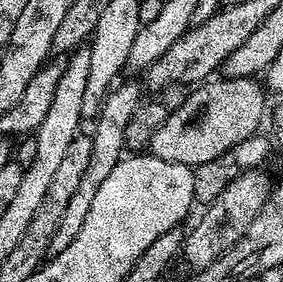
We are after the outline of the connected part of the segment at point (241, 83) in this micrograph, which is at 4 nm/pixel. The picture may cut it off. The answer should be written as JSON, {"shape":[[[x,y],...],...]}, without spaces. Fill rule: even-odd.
{"shape":[[[222,77],[221,82],[206,81],[196,88],[190,89],[187,100],[178,110],[171,110],[167,120],[151,136],[147,147],[148,153],[159,160],[167,160],[175,164],[196,167],[207,164],[215,160],[216,157],[223,156],[228,149],[235,147],[240,141],[247,140],[262,129],[261,121],[266,121],[267,108],[265,112],[265,94],[267,90],[257,78],[226,78]]]}

